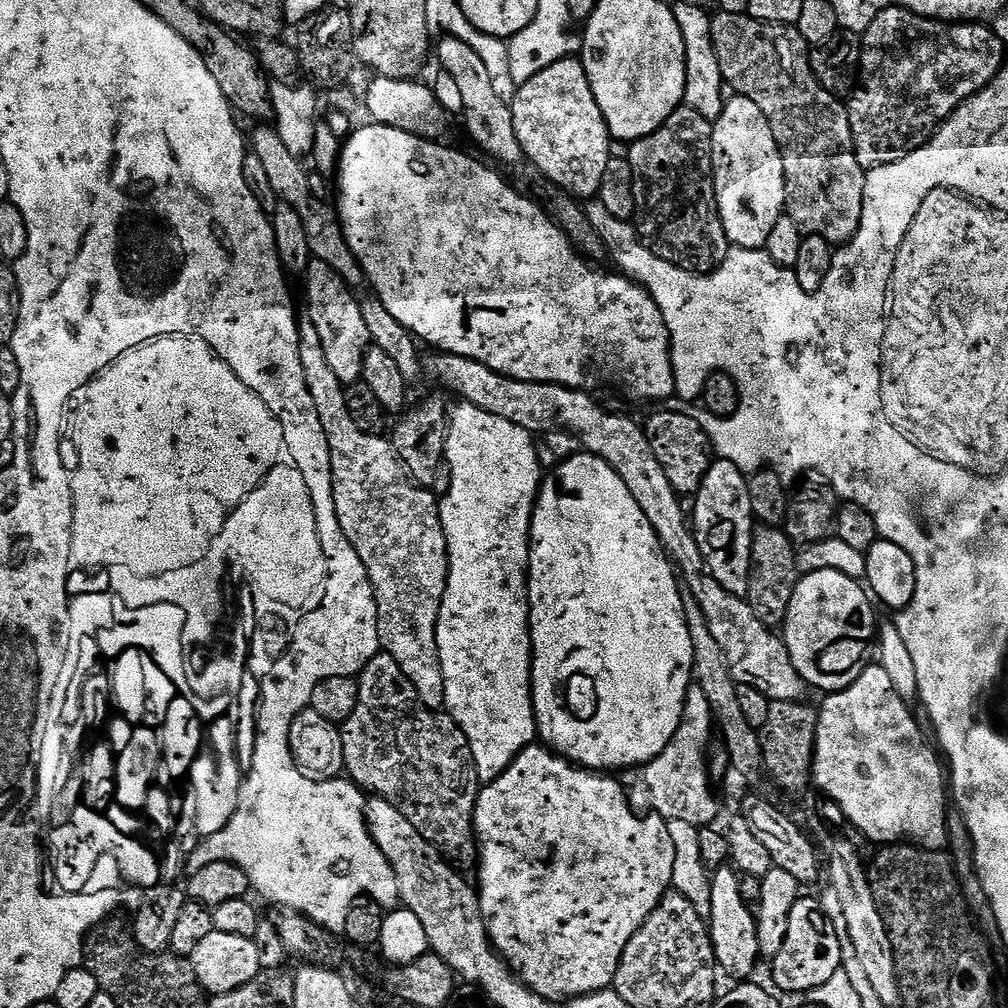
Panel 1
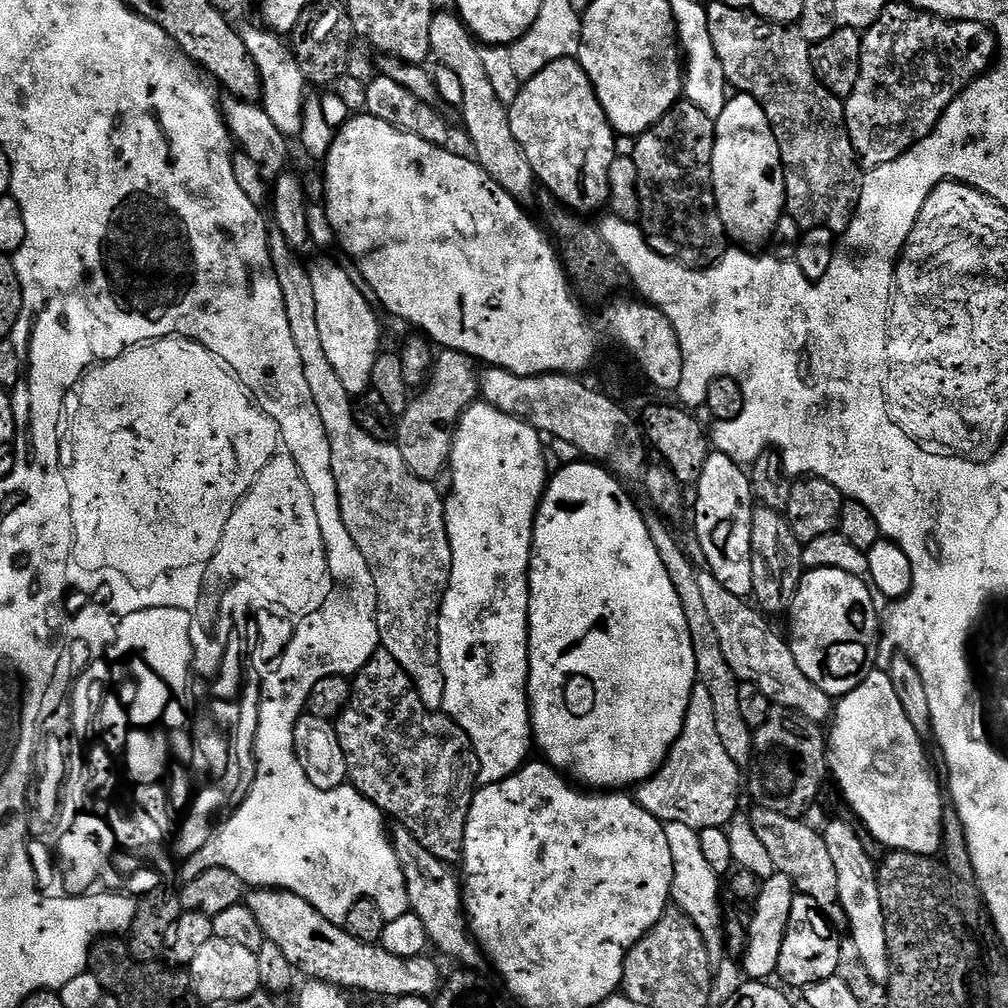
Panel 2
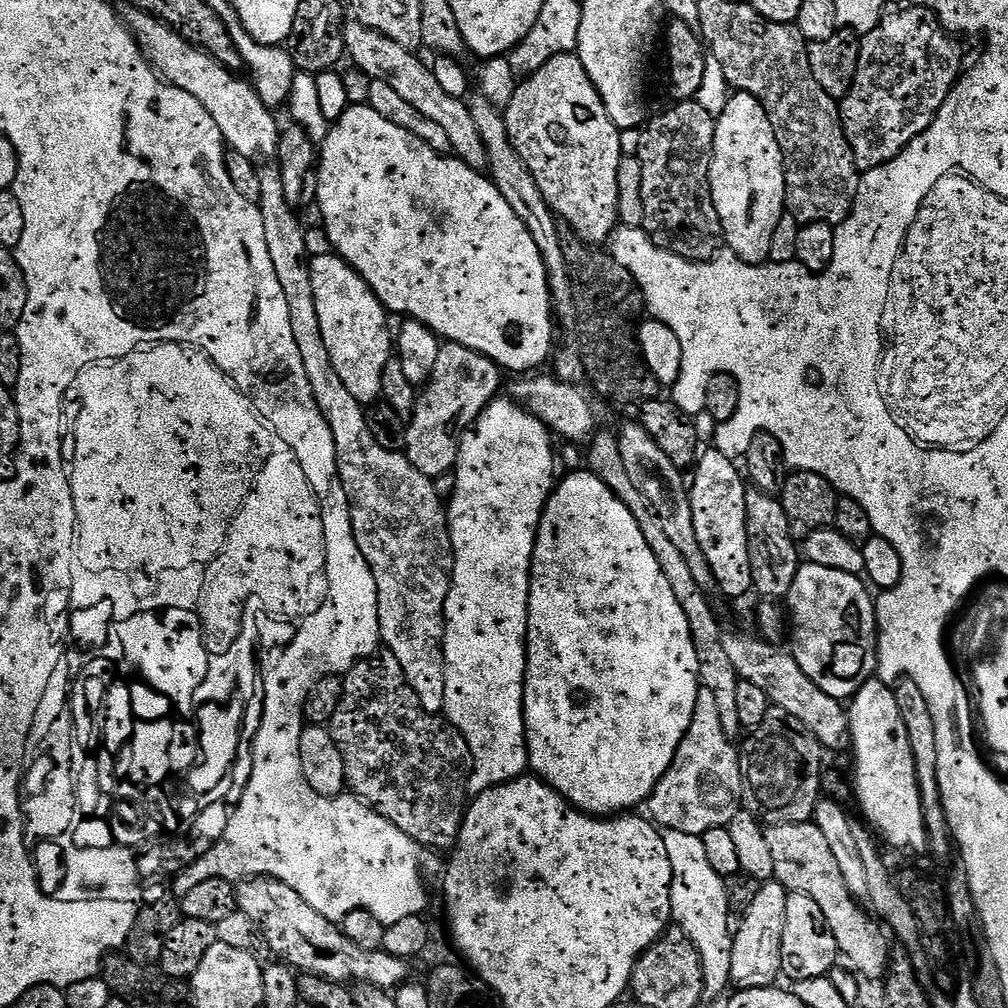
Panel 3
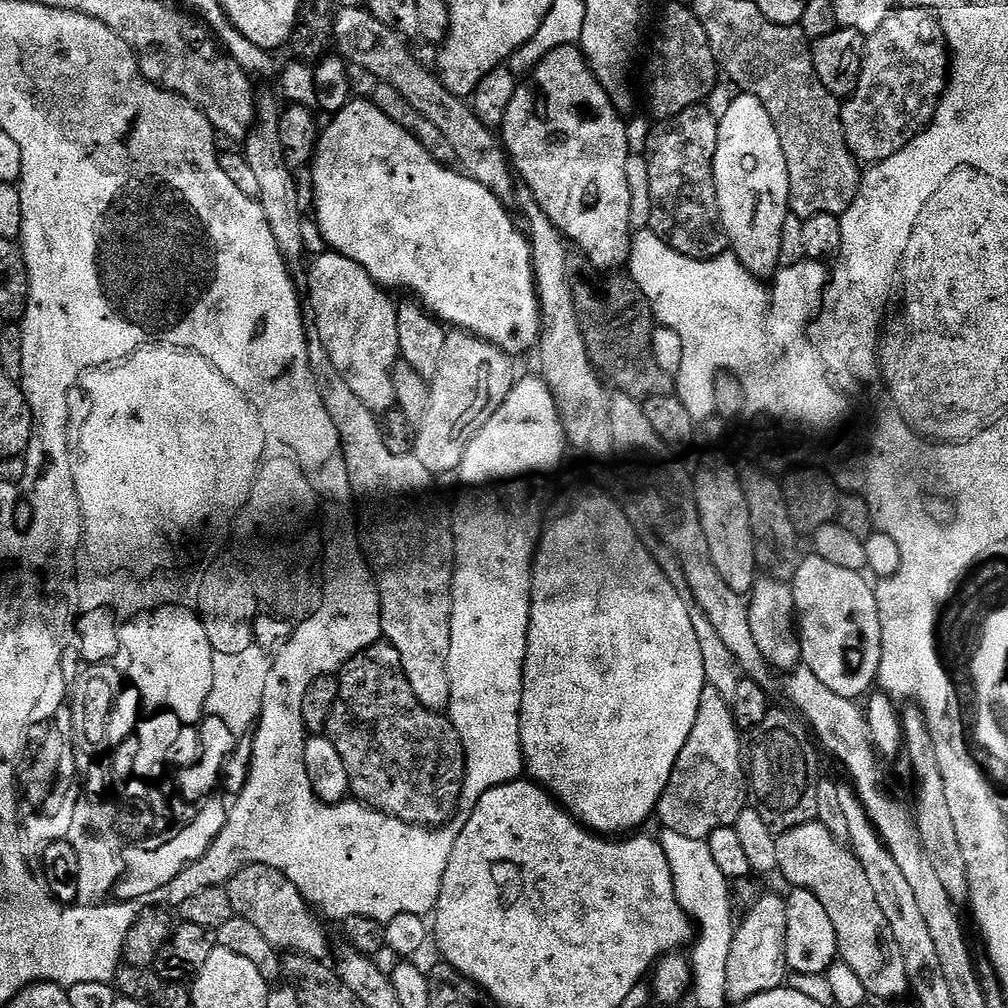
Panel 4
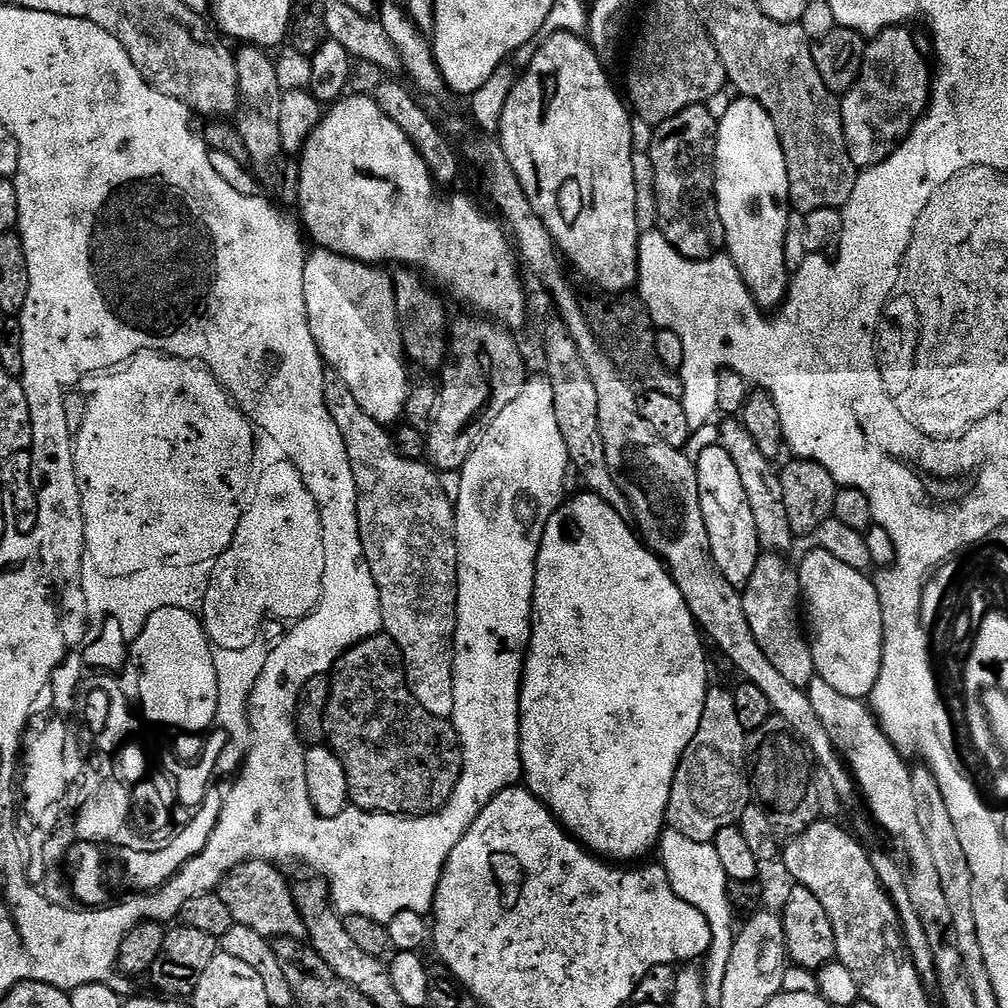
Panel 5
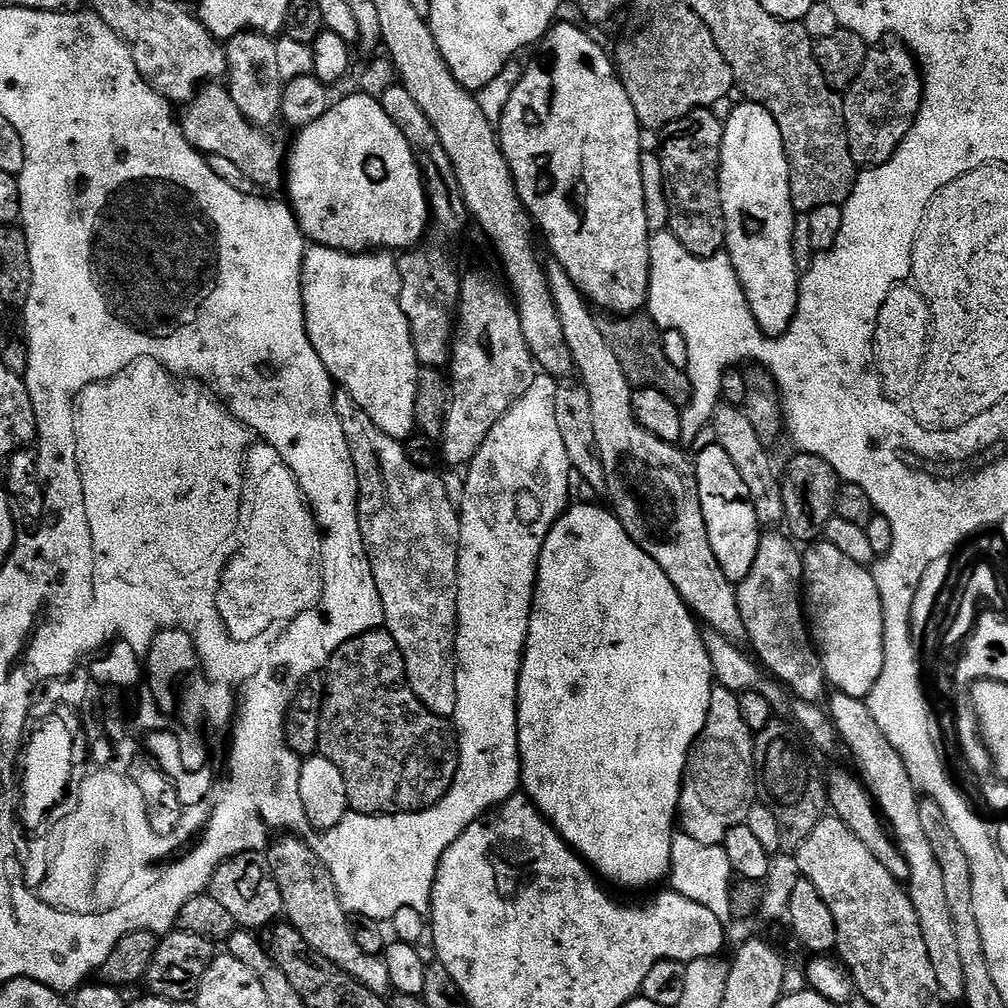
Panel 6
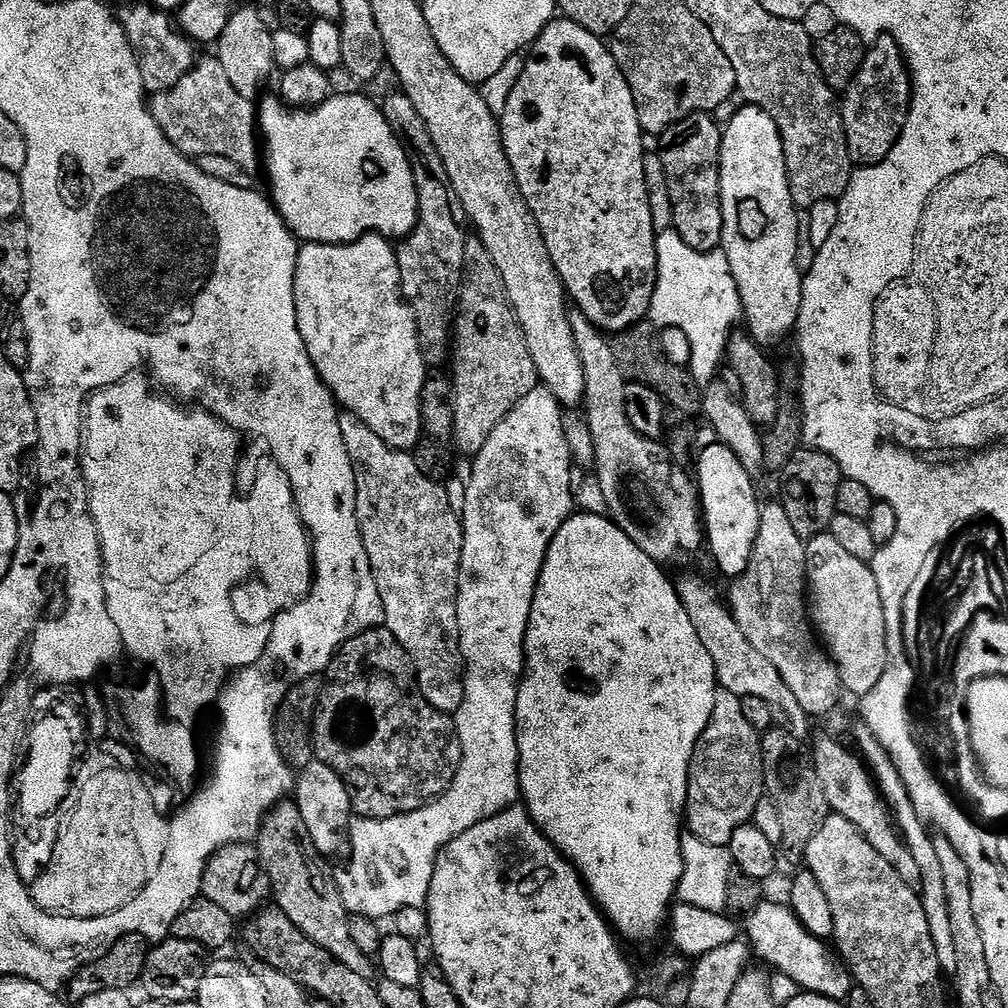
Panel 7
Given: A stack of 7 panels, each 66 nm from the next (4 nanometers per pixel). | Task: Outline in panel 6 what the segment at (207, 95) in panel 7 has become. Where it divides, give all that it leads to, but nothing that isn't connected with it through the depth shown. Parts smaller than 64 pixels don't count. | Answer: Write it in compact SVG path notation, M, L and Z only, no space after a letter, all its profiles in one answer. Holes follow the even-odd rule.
M209 82L203 85L196 95L183 105L182 111L184 113L179 113L178 116L180 129L186 142L190 142L190 146L194 146L197 152L204 153L205 157L217 156L234 162L234 166L238 166L238 170L242 170L242 174L246 174L246 178L250 178L250 182L254 182L257 189L269 197L279 197L285 191L286 176L282 171L282 152L280 156L279 150L267 136L267 131L257 130L244 119L242 110L238 110L234 98L230 98L223 83Z

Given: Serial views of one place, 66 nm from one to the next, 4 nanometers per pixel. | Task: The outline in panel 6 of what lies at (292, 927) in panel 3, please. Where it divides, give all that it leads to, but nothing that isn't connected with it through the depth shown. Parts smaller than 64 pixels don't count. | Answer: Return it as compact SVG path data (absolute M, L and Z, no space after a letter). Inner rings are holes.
M243 852L222 862L218 870L214 870L210 895L234 917L234 922L244 930L263 930L269 924L277 923L284 916L278 882L274 882L272 868L259 852Z

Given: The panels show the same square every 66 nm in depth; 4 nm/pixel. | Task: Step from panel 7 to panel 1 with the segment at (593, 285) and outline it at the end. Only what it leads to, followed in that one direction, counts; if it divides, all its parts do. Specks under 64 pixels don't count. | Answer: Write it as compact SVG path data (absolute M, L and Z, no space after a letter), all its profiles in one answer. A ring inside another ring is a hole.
M579 59L559 60L554 62L554 66L546 66L542 74L534 74L530 82L517 87L516 97L510 101L510 107L514 118L514 134L518 134L518 142L522 146L527 163L533 164L543 176L550 178L550 182L562 186L562 190L566 190L577 200L591 201L602 186L602 174L606 174L606 166L613 155L614 141L608 135L602 110L598 110L594 90L590 90L586 70Z

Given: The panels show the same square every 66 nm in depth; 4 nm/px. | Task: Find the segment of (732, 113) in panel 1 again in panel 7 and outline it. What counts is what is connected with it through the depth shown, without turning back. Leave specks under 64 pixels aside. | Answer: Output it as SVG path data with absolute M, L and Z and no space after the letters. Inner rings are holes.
M741 107L734 120L723 129L724 141L720 151L720 197L724 243L722 250L730 262L730 270L740 295L740 311L746 331L757 344L780 344L796 330L802 306L804 276L798 246L798 209L788 185L788 167L778 126L770 114L760 108Z

